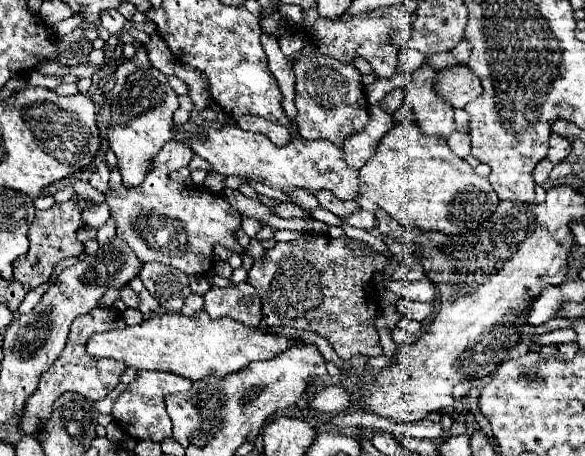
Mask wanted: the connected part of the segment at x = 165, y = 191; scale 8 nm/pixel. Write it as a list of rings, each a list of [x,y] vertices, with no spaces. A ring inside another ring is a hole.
[[[169,140],[155,156],[155,162],[141,188],[125,188],[123,184],[119,188],[109,188],[105,192],[105,202],[109,204],[111,218],[115,220],[117,236],[127,240],[129,248],[135,252],[135,256],[139,256],[141,262],[157,260],[185,274],[205,274],[211,268],[213,246],[217,244],[229,246],[227,250],[233,254],[245,254],[245,248],[235,236],[237,230],[241,230],[243,214],[207,188],[185,186],[169,178],[173,170],[187,166],[191,158],[193,152],[189,146]]]

